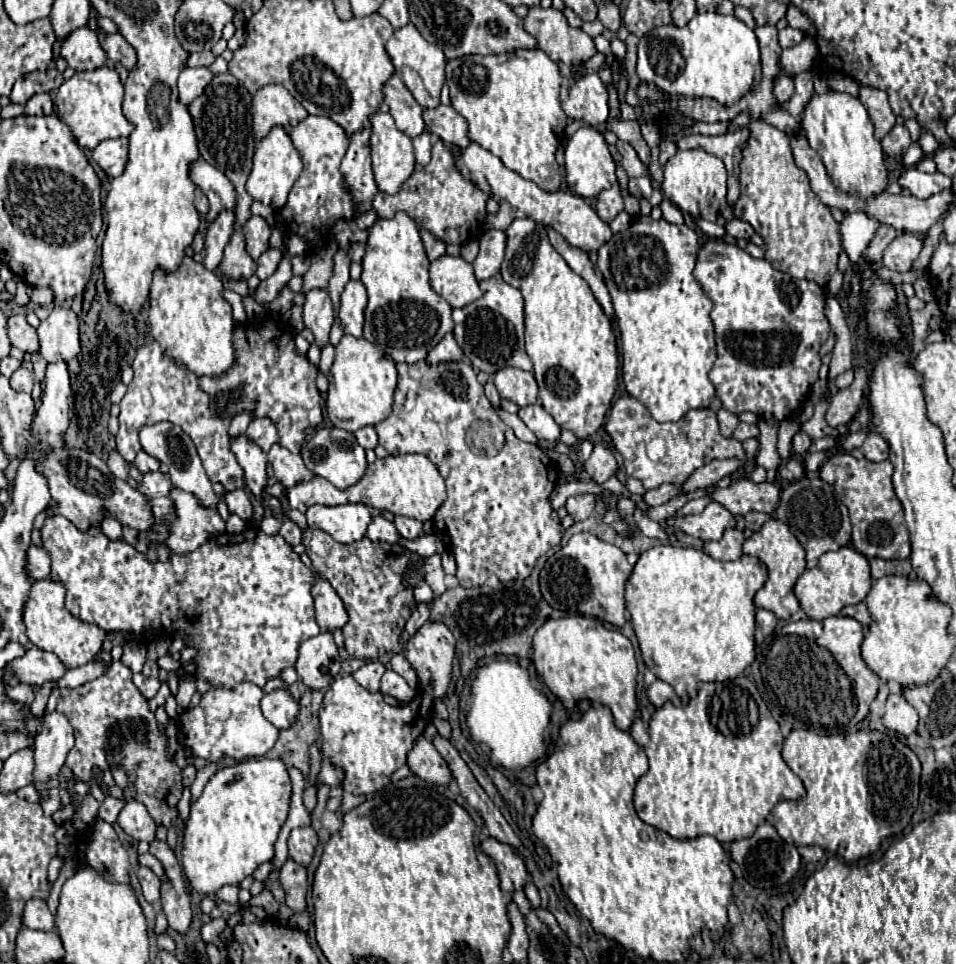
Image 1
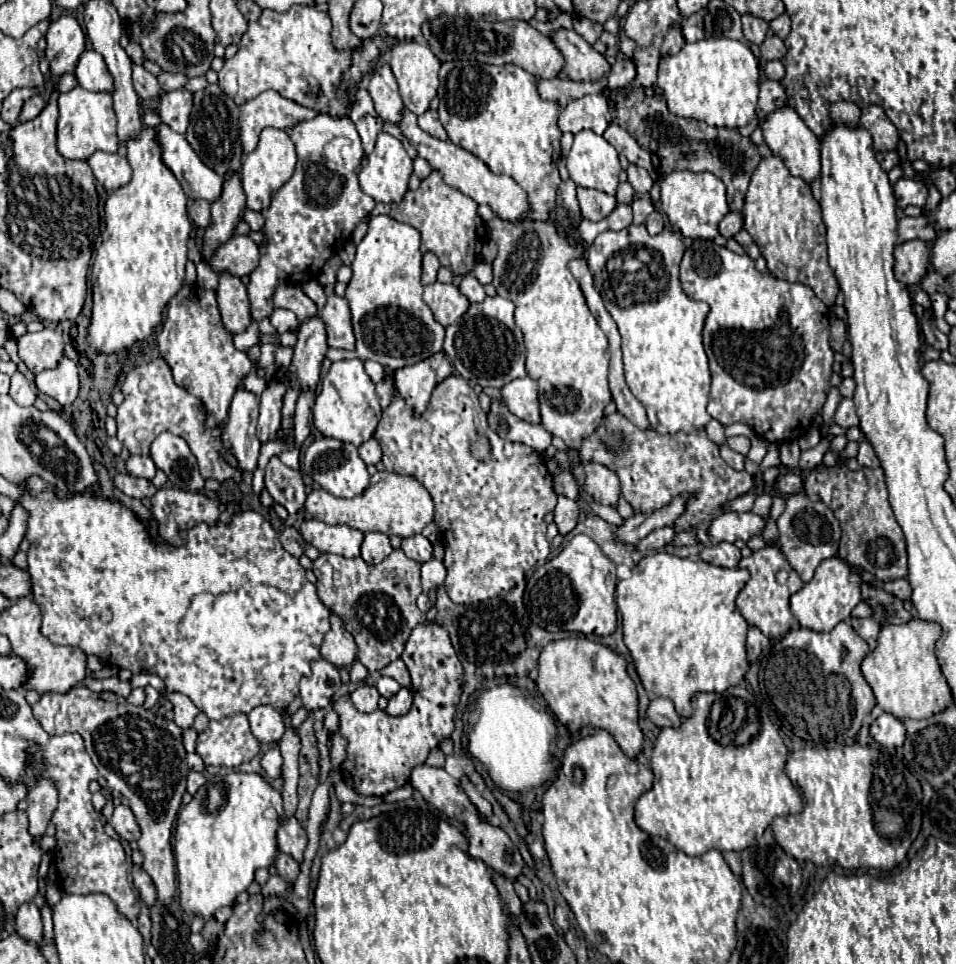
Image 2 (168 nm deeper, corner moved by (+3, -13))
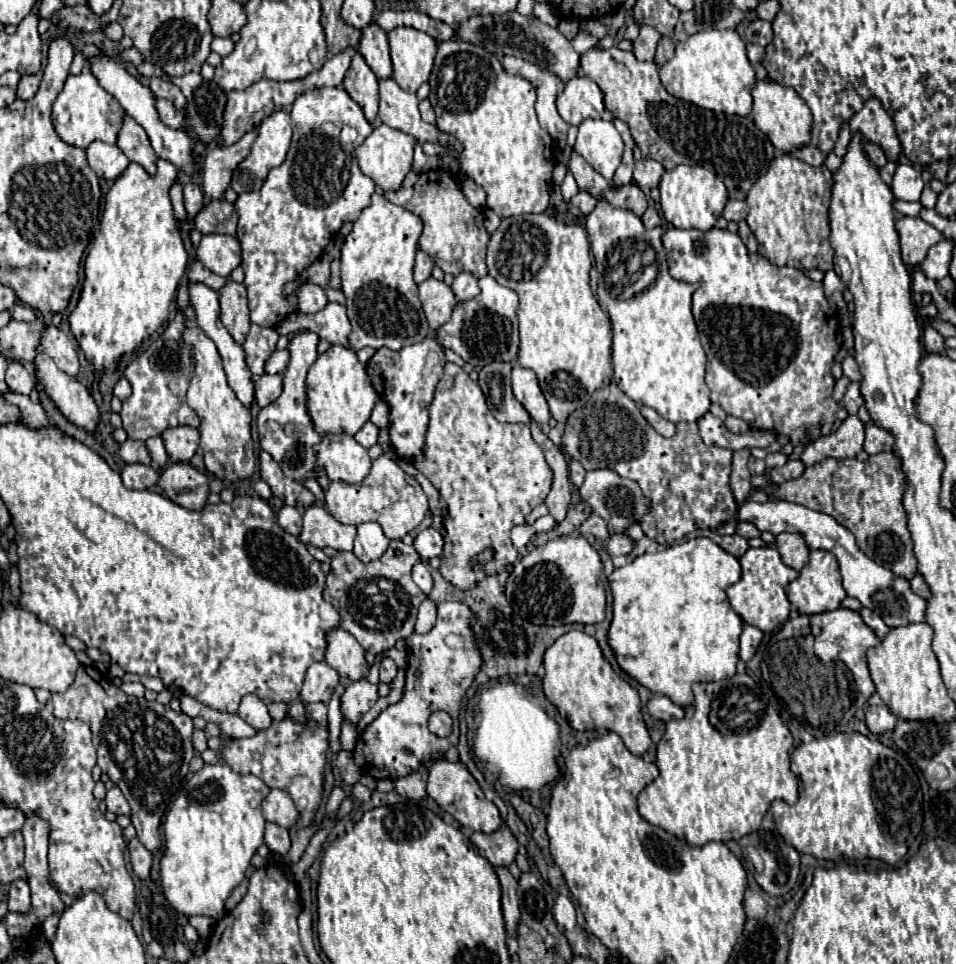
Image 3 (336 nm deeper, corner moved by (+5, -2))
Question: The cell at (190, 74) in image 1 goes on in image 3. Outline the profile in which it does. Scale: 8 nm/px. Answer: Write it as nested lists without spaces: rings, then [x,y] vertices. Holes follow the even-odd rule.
[[[157,98],[157,112],[159,112],[161,120],[165,120],[165,124],[169,124],[171,128],[181,128],[185,122],[183,112],[179,112],[175,108],[175,104],[165,100],[165,98]]]

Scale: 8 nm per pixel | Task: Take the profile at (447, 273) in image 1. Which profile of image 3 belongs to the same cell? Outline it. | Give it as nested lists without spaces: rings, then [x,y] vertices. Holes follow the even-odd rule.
[[[433,276],[419,284],[419,300],[427,314],[429,326],[437,330],[441,324],[449,322],[451,312],[457,304],[455,292],[443,280],[435,280]]]

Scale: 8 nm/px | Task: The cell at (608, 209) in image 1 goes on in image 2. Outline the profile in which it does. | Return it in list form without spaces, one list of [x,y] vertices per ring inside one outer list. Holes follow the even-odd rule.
[[[577,187],[577,199],[581,205],[583,217],[591,221],[599,221],[607,217],[617,205],[617,199],[613,195],[607,195],[595,189],[585,189],[585,187]]]

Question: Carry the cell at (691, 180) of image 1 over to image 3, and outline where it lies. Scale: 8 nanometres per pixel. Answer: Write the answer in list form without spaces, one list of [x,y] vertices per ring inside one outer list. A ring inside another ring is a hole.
[[[681,164],[681,166],[675,166],[673,170],[665,170],[658,188],[663,218],[669,224],[673,224],[675,228],[711,230],[727,202],[727,190],[725,190],[723,182],[703,166]]]

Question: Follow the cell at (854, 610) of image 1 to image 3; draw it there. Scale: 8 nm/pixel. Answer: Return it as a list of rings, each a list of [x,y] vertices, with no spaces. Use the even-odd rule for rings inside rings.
[[[861,608],[859,614],[861,614],[863,622],[865,622],[865,624],[867,624],[875,634],[877,634],[877,638],[883,638],[883,636],[889,632],[889,630],[887,630],[889,626],[887,626],[887,624],[877,616],[877,614],[873,614],[869,608]]]

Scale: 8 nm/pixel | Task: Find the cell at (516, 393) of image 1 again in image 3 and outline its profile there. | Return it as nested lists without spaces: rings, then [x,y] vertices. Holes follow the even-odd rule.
[[[519,364],[513,366],[513,394],[523,404],[523,408],[533,416],[535,422],[547,424],[551,414],[547,400],[543,398],[543,392],[537,384],[537,376],[533,370],[527,370]]]

